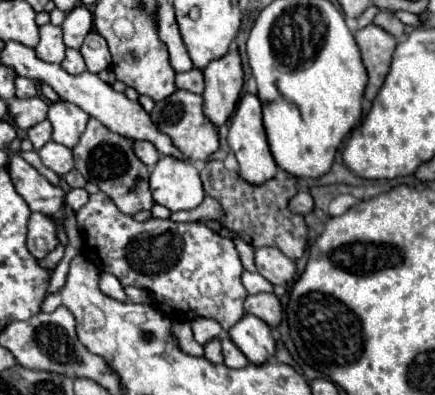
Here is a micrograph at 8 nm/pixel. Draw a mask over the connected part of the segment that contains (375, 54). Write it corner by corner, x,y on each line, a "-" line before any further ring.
369,24
355,34
355,42
361,50
363,64
369,72
365,98
373,100
377,96
387,72
389,72
389,64
391,64
391,56
397,46
397,40
389,32
385,32
383,28

